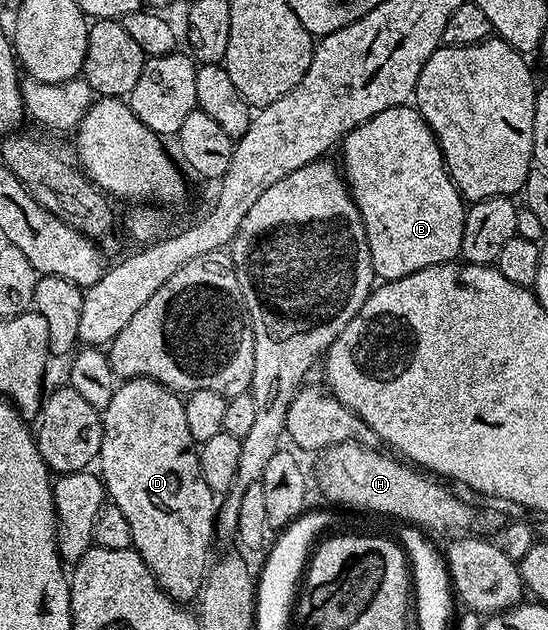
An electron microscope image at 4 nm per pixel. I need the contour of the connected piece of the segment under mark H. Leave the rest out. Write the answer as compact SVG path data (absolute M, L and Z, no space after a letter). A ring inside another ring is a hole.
M347 441L343 445L333 445L329 449L322 450L318 454L320 491L335 505L348 505L351 509L368 509L371 513L384 513L387 517L400 517L400 522L412 523L428 532L451 533L447 535L493 535L506 524L507 517L501 512L479 512L473 506L453 495L447 488L435 483L434 478L377 452L379 451L376 448L357 445L353 441Z

